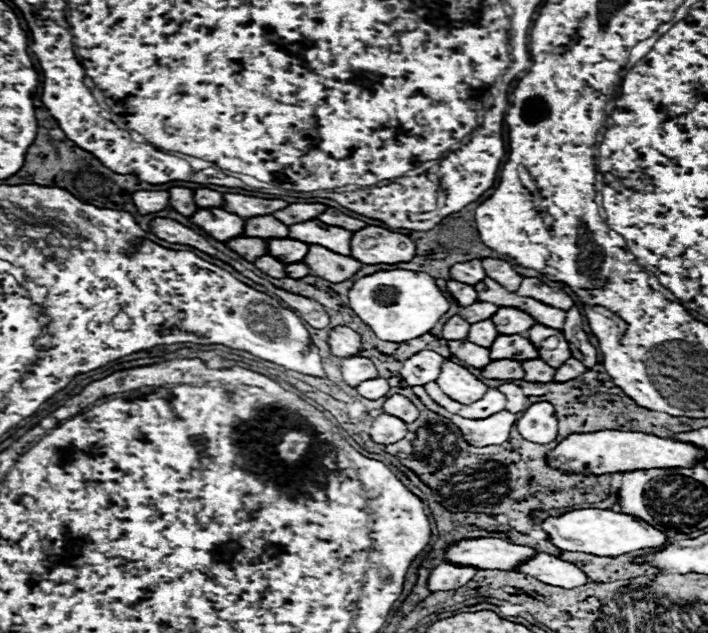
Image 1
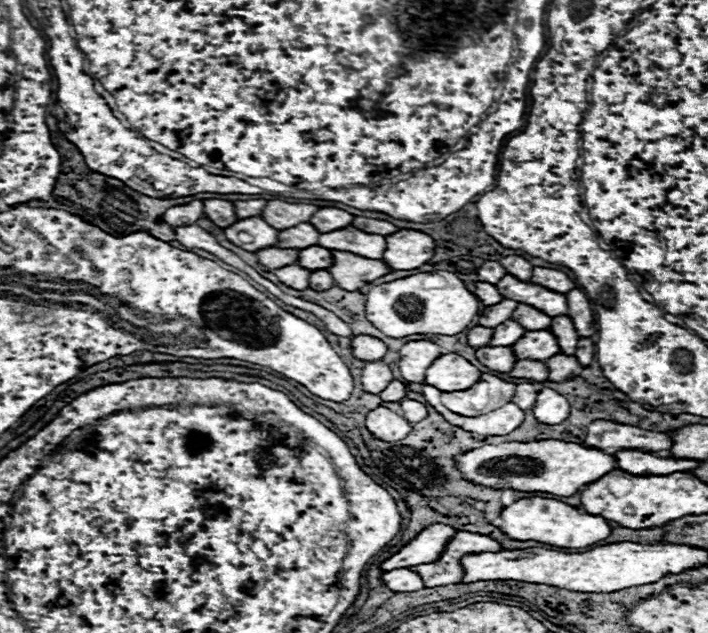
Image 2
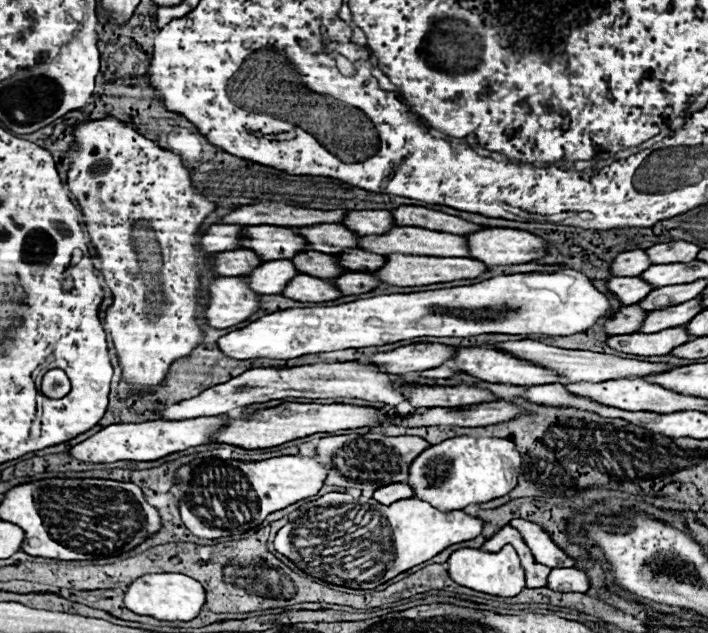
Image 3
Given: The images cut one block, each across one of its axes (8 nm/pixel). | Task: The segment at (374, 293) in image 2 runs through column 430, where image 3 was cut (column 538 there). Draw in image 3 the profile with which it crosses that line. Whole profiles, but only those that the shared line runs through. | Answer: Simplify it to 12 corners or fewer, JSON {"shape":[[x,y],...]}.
{"shape":[[576,270],[288,308],[218,338],[234,360],[416,336],[584,332]]}

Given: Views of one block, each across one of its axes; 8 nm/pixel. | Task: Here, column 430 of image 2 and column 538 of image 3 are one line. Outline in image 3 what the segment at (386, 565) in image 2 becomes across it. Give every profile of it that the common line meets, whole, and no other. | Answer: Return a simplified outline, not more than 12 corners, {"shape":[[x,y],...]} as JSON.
{"shape":[[512,520],[536,560],[548,568],[570,568],[576,560],[550,534],[528,520]]}

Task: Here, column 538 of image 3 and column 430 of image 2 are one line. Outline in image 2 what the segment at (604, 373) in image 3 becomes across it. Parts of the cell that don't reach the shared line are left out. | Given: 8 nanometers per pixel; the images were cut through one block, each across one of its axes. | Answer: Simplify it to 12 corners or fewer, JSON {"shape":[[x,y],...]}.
{"shape":[[428,340],[400,350],[400,372],[408,382],[424,382],[426,370],[442,354]]}

